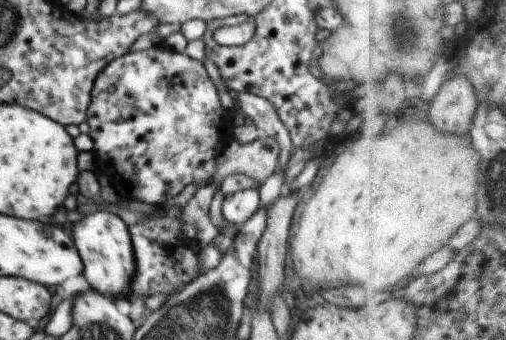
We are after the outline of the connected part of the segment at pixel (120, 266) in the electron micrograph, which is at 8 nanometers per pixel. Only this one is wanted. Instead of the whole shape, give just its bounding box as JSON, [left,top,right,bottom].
[71,212,135,300]

